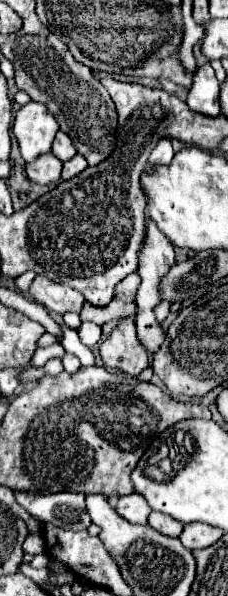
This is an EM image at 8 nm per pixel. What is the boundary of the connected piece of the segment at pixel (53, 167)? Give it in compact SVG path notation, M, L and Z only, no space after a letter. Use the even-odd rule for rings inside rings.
M51 153L51 155L39 155L33 163L27 163L25 171L33 183L49 185L61 181L61 167L63 163Z

